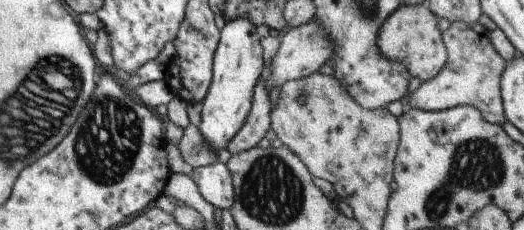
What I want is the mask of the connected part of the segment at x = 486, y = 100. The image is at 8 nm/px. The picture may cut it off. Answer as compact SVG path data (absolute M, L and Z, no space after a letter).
M450 22L448 28L440 34L446 49L445 63L432 80L421 82L412 94L408 94L406 104L410 109L436 112L455 106L472 106L490 124L501 125L505 121L505 116L499 80L506 61L492 48L488 35L489 31L478 22Z

